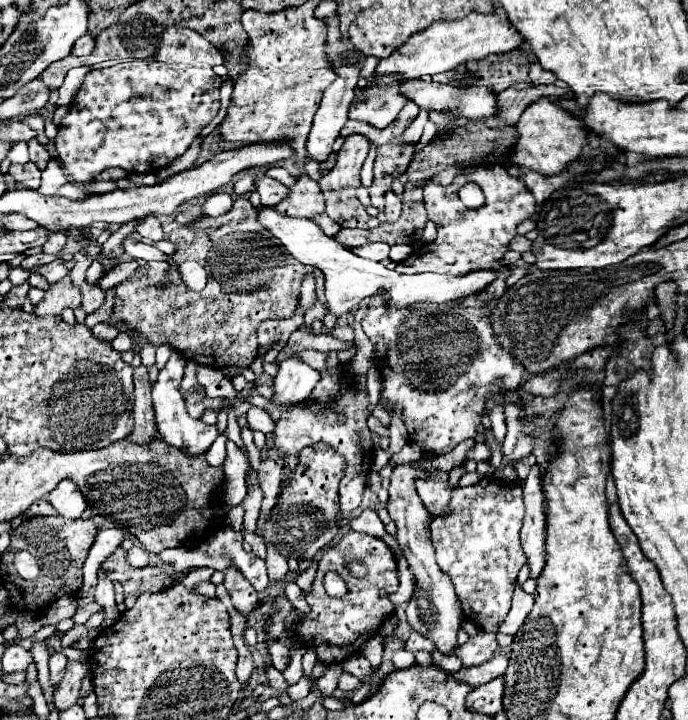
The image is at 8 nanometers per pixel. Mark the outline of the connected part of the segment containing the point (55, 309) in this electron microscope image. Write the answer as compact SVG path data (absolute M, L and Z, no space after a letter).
M69 277L53 283L47 291L45 297L35 305L33 315L61 315L65 307L79 307L81 297L79 297L79 287L71 283Z

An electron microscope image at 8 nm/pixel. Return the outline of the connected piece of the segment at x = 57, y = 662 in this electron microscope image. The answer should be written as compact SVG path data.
M53 651L51 653L51 657L49 657L49 669L51 669L51 683L53 683L53 687L61 681L61 677L65 673L67 661L69 659L63 653L59 653L59 651Z

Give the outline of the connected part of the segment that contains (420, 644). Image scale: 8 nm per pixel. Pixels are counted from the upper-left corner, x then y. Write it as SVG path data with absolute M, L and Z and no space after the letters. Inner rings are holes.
M411 633L411 637L405 643L407 651L417 651L417 649L425 649L425 651L433 651L433 643L427 641L427 637L421 637L421 633Z

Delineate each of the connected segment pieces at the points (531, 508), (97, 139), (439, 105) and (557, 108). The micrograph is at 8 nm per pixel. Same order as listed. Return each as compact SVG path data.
M533 465L523 481L525 521L521 529L521 545L531 565L531 577L539 577L545 565L545 495L541 487L541 469Z
M169 27L161 37L157 59L159 61L155 63L123 61L107 69L93 69L85 75L85 81L71 101L71 109L61 121L59 133L55 137L59 161L73 181L91 181L97 173L109 167L121 167L127 173L155 173L157 169L163 169L181 157L191 141L201 133L201 129L207 127L217 115L221 77L217 77L211 67L221 65L223 55L215 45L211 45L205 37L201 37L201 33L195 33L193 29Z
M423 79L403 83L401 93L423 109L453 111L473 121L491 117L497 109L497 95L487 87L457 89L451 85Z
M539 99L529 105L529 109L521 113L521 119L515 127L519 139L511 151L511 161L515 165L531 167L543 175L555 175L563 171L571 161L579 157L581 147L587 143L587 129L583 121L551 99Z

